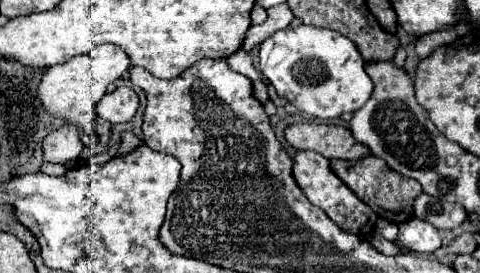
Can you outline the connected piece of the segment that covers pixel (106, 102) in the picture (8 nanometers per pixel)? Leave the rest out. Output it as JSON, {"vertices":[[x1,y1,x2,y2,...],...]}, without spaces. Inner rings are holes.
{"vertices":[[118,86,114,92,104,94,98,100,98,116,112,122,122,124,128,122,138,110,138,96,130,86]]}

